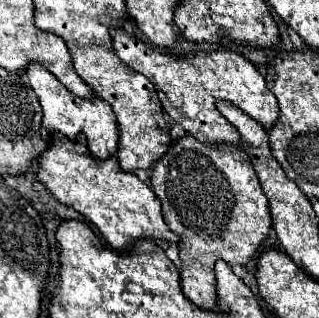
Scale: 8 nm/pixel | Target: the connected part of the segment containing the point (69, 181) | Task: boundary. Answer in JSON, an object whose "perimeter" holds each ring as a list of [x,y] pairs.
{"perimeter":[[[51,133],[49,147],[39,157],[37,179],[49,191],[55,191],[57,201],[87,217],[113,249],[127,249],[135,239],[179,241],[179,237],[163,221],[161,203],[153,189],[135,173],[123,171],[117,157],[109,157],[105,161],[93,157],[83,135],[77,137],[77,141],[69,141],[61,133]]]}

